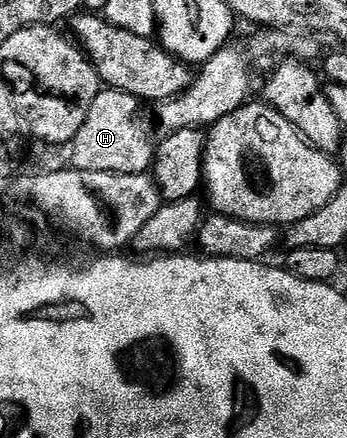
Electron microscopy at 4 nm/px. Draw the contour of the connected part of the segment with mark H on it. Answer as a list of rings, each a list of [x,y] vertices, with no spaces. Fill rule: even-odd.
[[[104,87],[97,98],[93,98],[93,106],[89,106],[89,114],[85,117],[81,130],[77,130],[77,138],[71,140],[70,167],[79,172],[144,175],[152,167],[156,145],[153,140],[151,144],[151,136],[143,125],[139,108],[141,102],[133,94]]]

